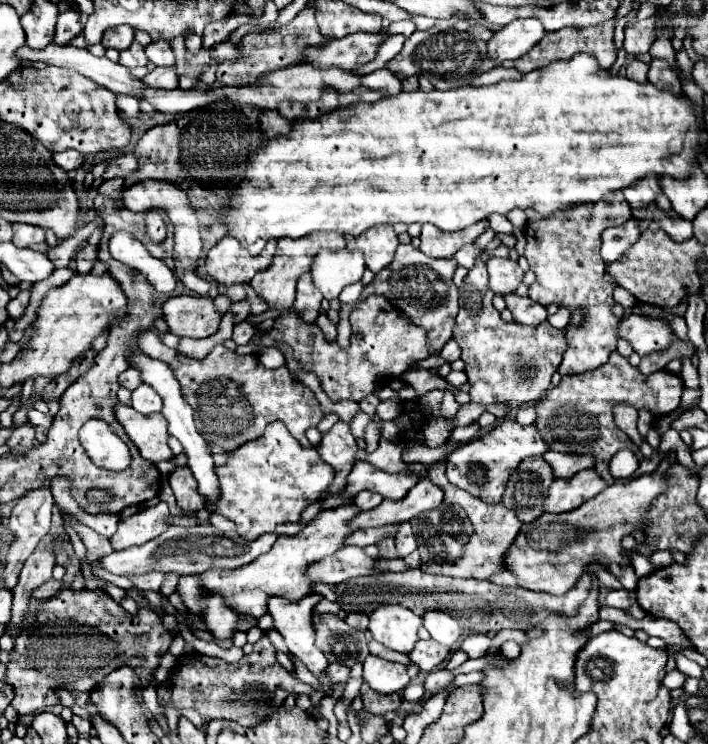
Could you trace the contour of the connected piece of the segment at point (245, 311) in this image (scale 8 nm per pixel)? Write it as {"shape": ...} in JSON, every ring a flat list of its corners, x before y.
{"shape":[[243,299,243,301,237,301,237,303,233,303,231,305,231,311,233,311,233,315,235,315,235,321,243,321,243,319,247,319,249,317,249,303]]}

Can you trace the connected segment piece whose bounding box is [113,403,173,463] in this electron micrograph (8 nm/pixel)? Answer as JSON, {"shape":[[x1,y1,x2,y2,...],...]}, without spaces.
{"shape":[[117,403,113,411,143,459,151,463,159,463,159,461,169,461,173,457,167,445,167,437,169,437,167,423,161,413,141,415,133,407,127,407,123,403]]}

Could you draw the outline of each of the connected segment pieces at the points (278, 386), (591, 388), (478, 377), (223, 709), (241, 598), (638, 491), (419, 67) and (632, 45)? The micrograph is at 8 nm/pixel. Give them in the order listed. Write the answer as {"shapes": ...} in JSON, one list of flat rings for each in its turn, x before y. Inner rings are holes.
{"shapes":[[[145,331,137,337,137,345,143,353,153,359,165,361,177,381,181,383,181,393,185,401,193,407,197,431,205,441,223,453,231,453,243,443,263,435,263,429,271,421,283,421,291,435,301,443,309,445,305,429,317,425,323,419,323,411,313,391,301,381,293,379,287,367,267,369,261,365,257,355,237,355,235,351,217,345,207,357,191,359,161,343,161,337,155,331]],[[613,351,605,365,593,371,585,371,581,375,565,375,557,387,549,389,541,399,537,399,535,423,553,451,593,453,597,459,595,471,607,483,613,483,613,475,609,473,609,469,605,469,611,457,621,449,621,431,613,421,613,407,623,403,635,409,647,409,655,417,663,417,679,407,681,391,683,381,679,379,679,375,669,371,655,371,651,375,643,375,625,357],[565,417,573,419,573,425,563,425]],[[477,257,475,265,469,269,463,285,459,287,459,303,461,303,461,311,457,315,457,323,453,329,453,337,457,339,457,343,461,345,461,359,465,361,465,373,469,377,469,397,473,403,481,403,481,405,491,405,491,403,511,403,513,409,519,409,523,403,535,401,531,399,531,391,535,391,535,395,543,395,549,387,551,387,551,375,557,371,563,351,567,349,565,337,561,329,555,329,549,325,549,321,539,323,535,327,531,325,521,325,521,323,503,323,503,319,499,317,499,311,491,305,493,299,493,291,489,287,489,277,487,277,487,267,485,267,485,259]],[[263,635,257,643,251,655,243,655,243,659,239,663,225,663,221,659,215,657,207,657,201,653,191,653,191,655,181,655,169,675,171,685,171,705,179,705,179,709,191,707,195,711,201,713,201,717,205,719,205,723,209,723,211,719,229,719,229,721,237,721,243,727,253,727,255,723,259,723,261,719,265,719,273,709,277,709,285,697,289,693,311,693,313,689,297,679,293,679,275,659,275,647,271,645,271,641]],[[351,503,351,505,339,505,335,509,319,511,319,515,307,523,305,529,301,529,297,535,287,537,281,535,273,543,271,551,265,555,259,555,253,563,247,563,245,567,237,569,209,569,201,575,201,585,209,591,221,593,227,603,251,617,261,617,267,613,267,597,279,595,289,601,299,601,305,595,313,591,313,583,307,577,309,567,329,555,335,555,341,547,345,547,347,537,353,533,351,529,351,519,359,513,361,509]],[[665,457,653,473,639,475,627,485,613,483,573,511,543,513,533,523,523,525,511,551,505,557,507,569,515,571,517,575,517,585,531,591,563,595,575,587,587,565,599,563,611,575,615,575,627,591,633,591,639,577,635,571,631,571,631,563,627,563,621,539,633,531,645,529,647,511,653,499,669,489,667,471,671,465,671,459]],[[415,31,409,39,405,39,405,45,401,53,397,53,391,61,387,61,385,69,389,69,399,79,407,79,411,75,427,77,435,89,457,89,461,85,471,85,473,77,479,77,481,73,493,69,495,63,489,59,487,53,481,53,479,39,473,39,467,31]],[[647,19,637,21,635,25,625,29,625,41,623,41,623,49,631,55,639,55,639,53,647,53,651,43,655,41,655,33,653,33,653,23,647,23]]]}

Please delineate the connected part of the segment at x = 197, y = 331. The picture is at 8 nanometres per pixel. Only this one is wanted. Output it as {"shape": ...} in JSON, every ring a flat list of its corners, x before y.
{"shape":[[169,297,163,305,163,317,171,333,179,337,209,337,217,333,221,313,215,311,215,303,209,297]]}

